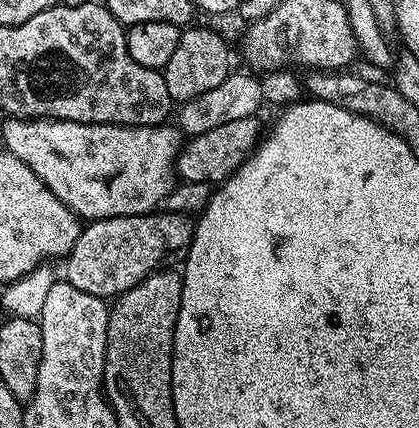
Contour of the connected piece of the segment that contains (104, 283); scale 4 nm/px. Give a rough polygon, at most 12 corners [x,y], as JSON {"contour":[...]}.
{"contour":[[95,218],[64,259],[72,288],[117,299],[185,251],[194,222]]}

